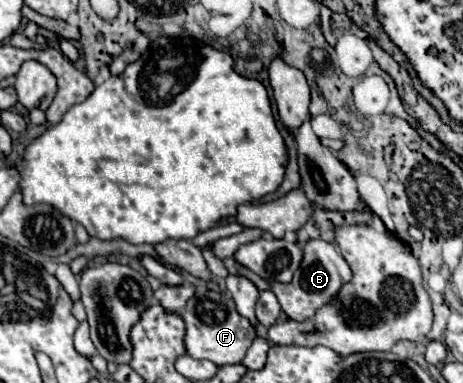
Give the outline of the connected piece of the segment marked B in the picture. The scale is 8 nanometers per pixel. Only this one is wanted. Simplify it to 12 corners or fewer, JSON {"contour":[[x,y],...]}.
{"contour":[[314,239],[290,283],[270,281],[282,311],[302,323],[352,279],[342,253]]}

